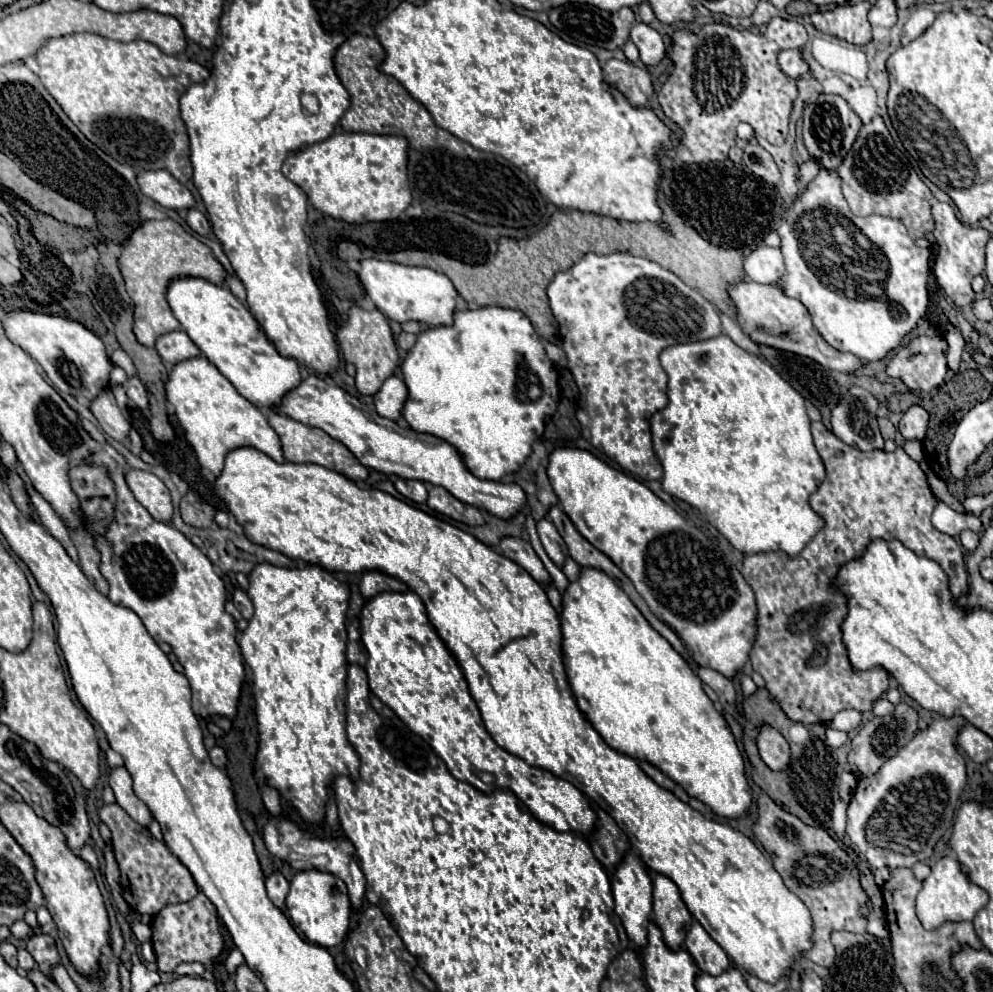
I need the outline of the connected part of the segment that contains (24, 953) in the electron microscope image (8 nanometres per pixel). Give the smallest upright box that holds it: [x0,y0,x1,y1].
[17,947,35,973]

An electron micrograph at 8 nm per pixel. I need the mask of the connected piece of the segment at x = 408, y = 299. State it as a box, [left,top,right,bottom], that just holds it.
[359,259,459,327]

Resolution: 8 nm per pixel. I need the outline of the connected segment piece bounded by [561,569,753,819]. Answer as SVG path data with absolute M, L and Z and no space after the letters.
M581 569L581 577L571 583L563 595L563 613L561 613L561 629L563 629L563 659L565 659L565 669L567 669L567 679L569 685L577 697L577 705L579 709L585 713L585 717L593 723L593 727L599 731L599 735L603 735L603 739L607 741L609 747L613 747L615 751L629 755L633 759L643 759L649 761L651 765L655 765L657 769L661 769L667 777L671 777L675 783L679 783L689 797L695 797L699 801L703 801L707 807L713 809L713 813L717 813L719 817L725 819L739 819L749 815L749 807L753 801L751 795L751 787L747 783L745 777L745 761L743 755L735 743L733 733L727 729L727 723L723 719L723 715L713 707L711 699L707 697L707 693L703 691L703 683L697 677L697 673L693 671L693 667L689 667L689 663L645 621L645 617L641 615L641 611L631 603L631 599L615 585L615 581L611 577L607 577L605 573L597 571L597 569Z

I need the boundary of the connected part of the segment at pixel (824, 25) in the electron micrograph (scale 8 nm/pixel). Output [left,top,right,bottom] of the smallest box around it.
[811,1,871,45]

